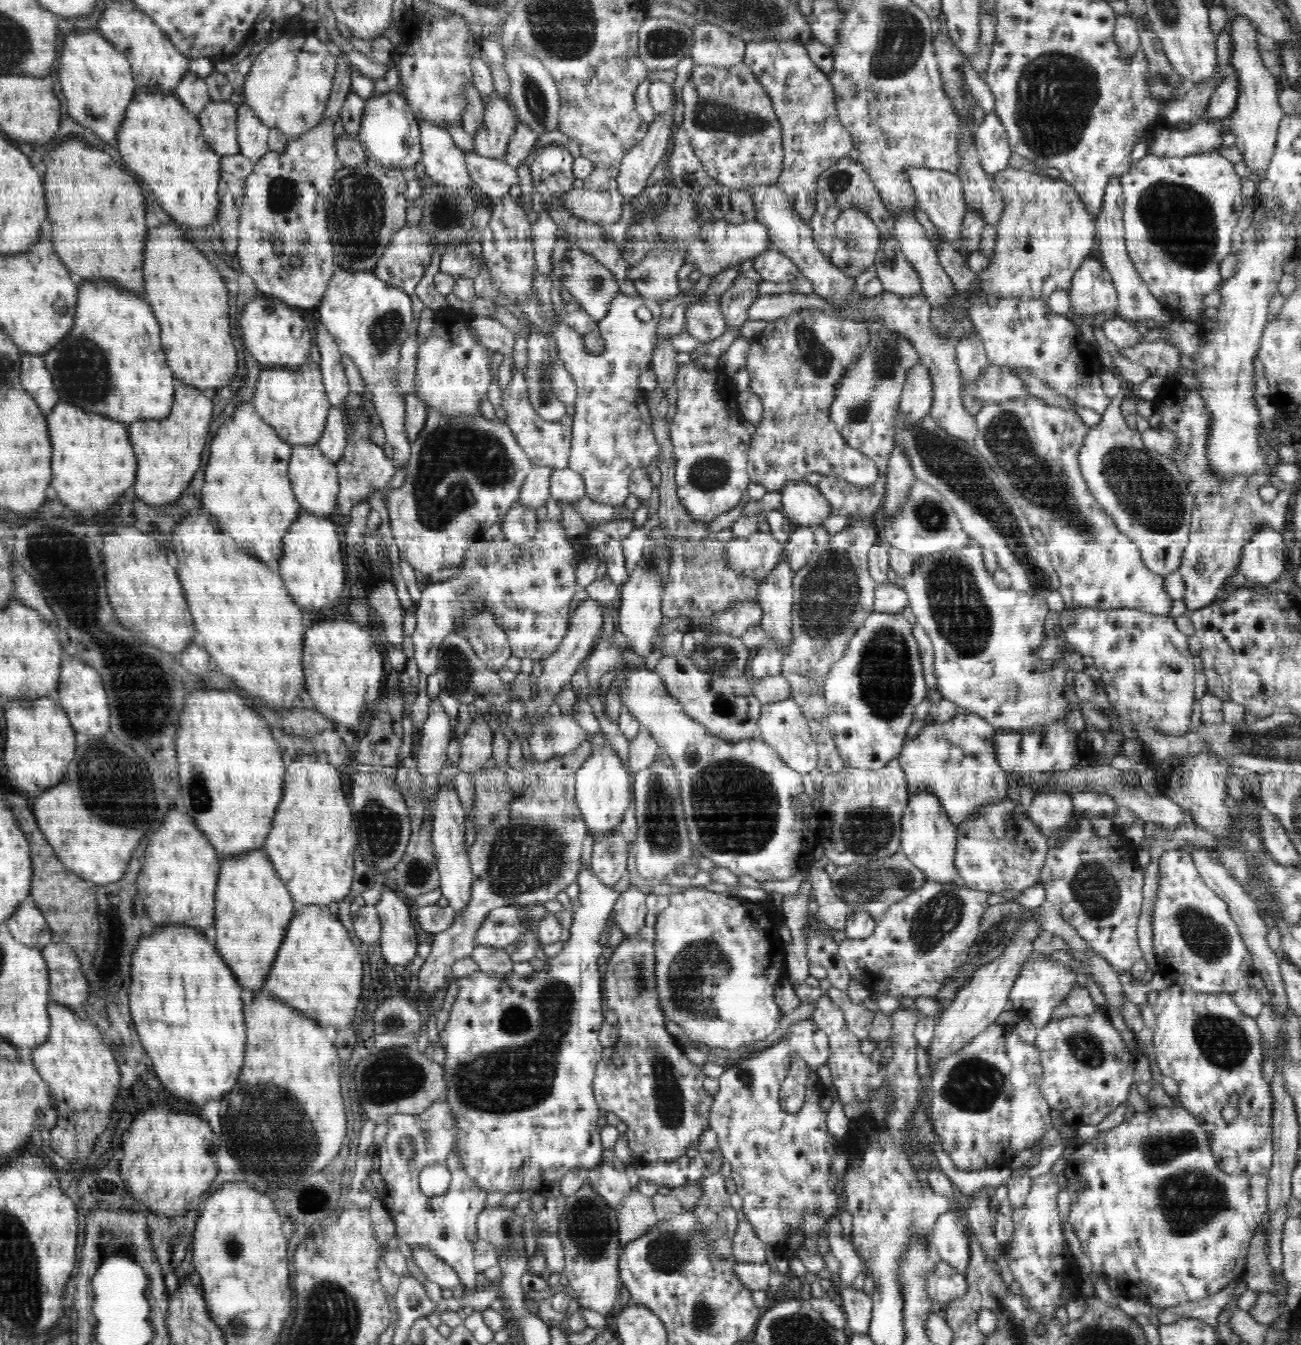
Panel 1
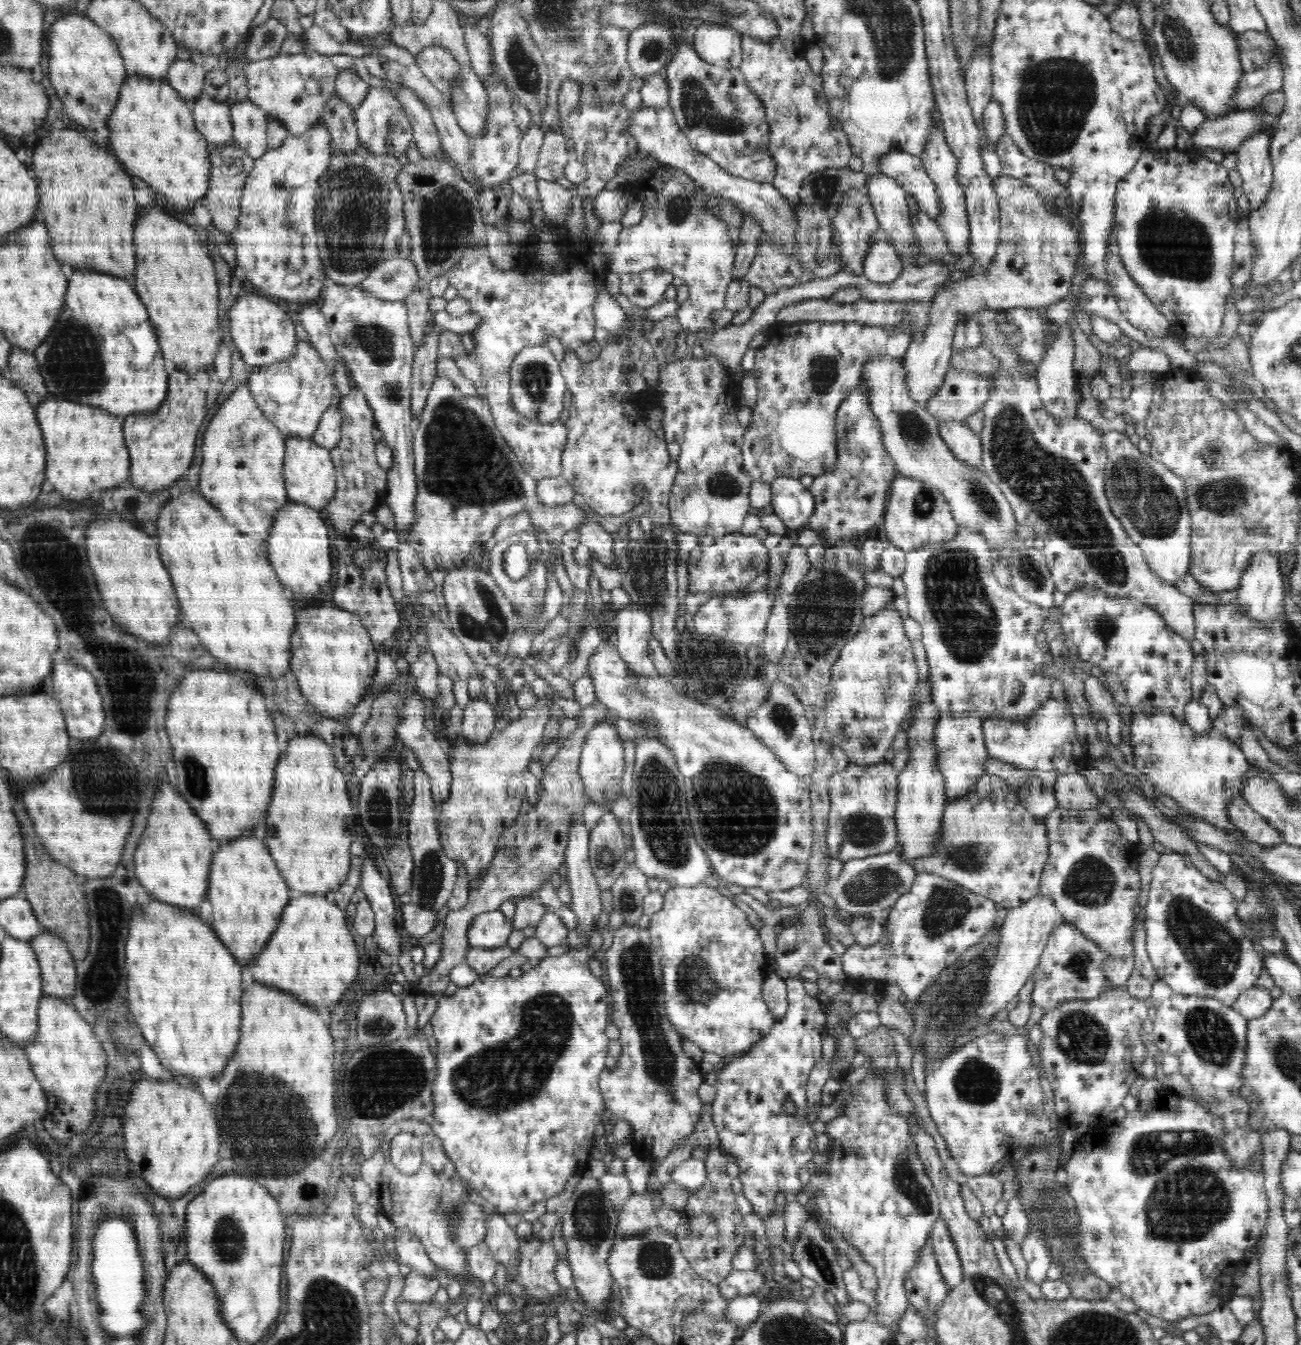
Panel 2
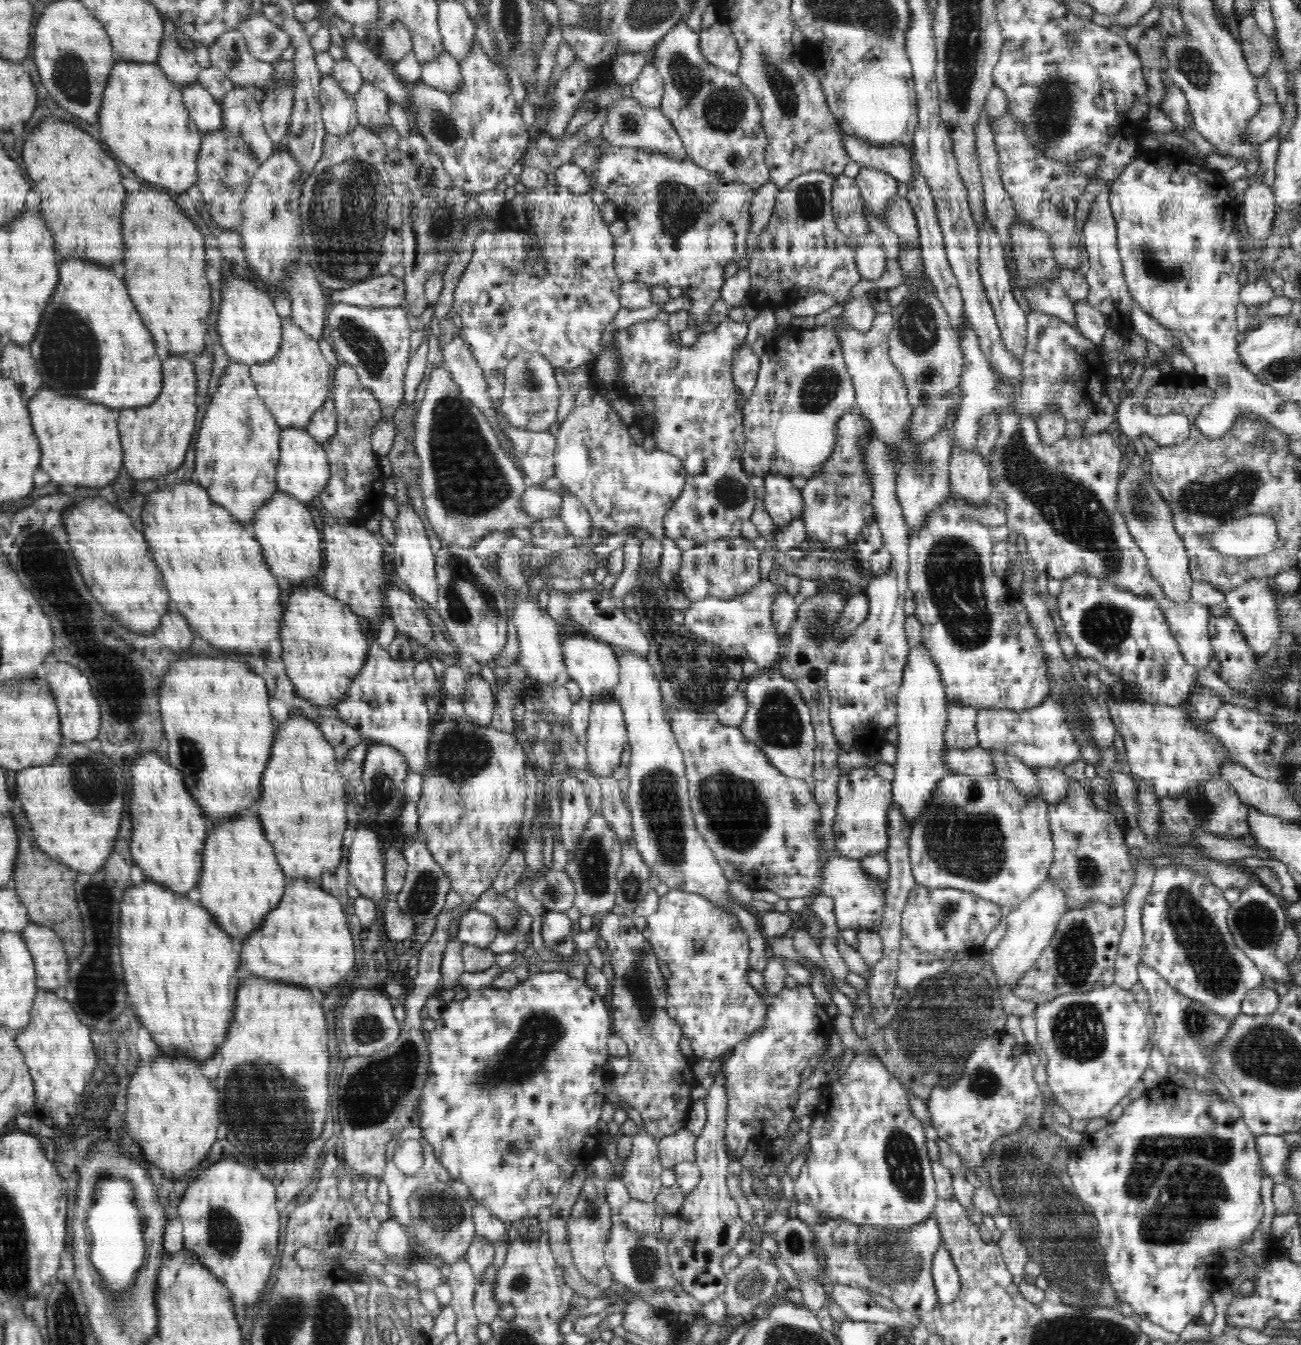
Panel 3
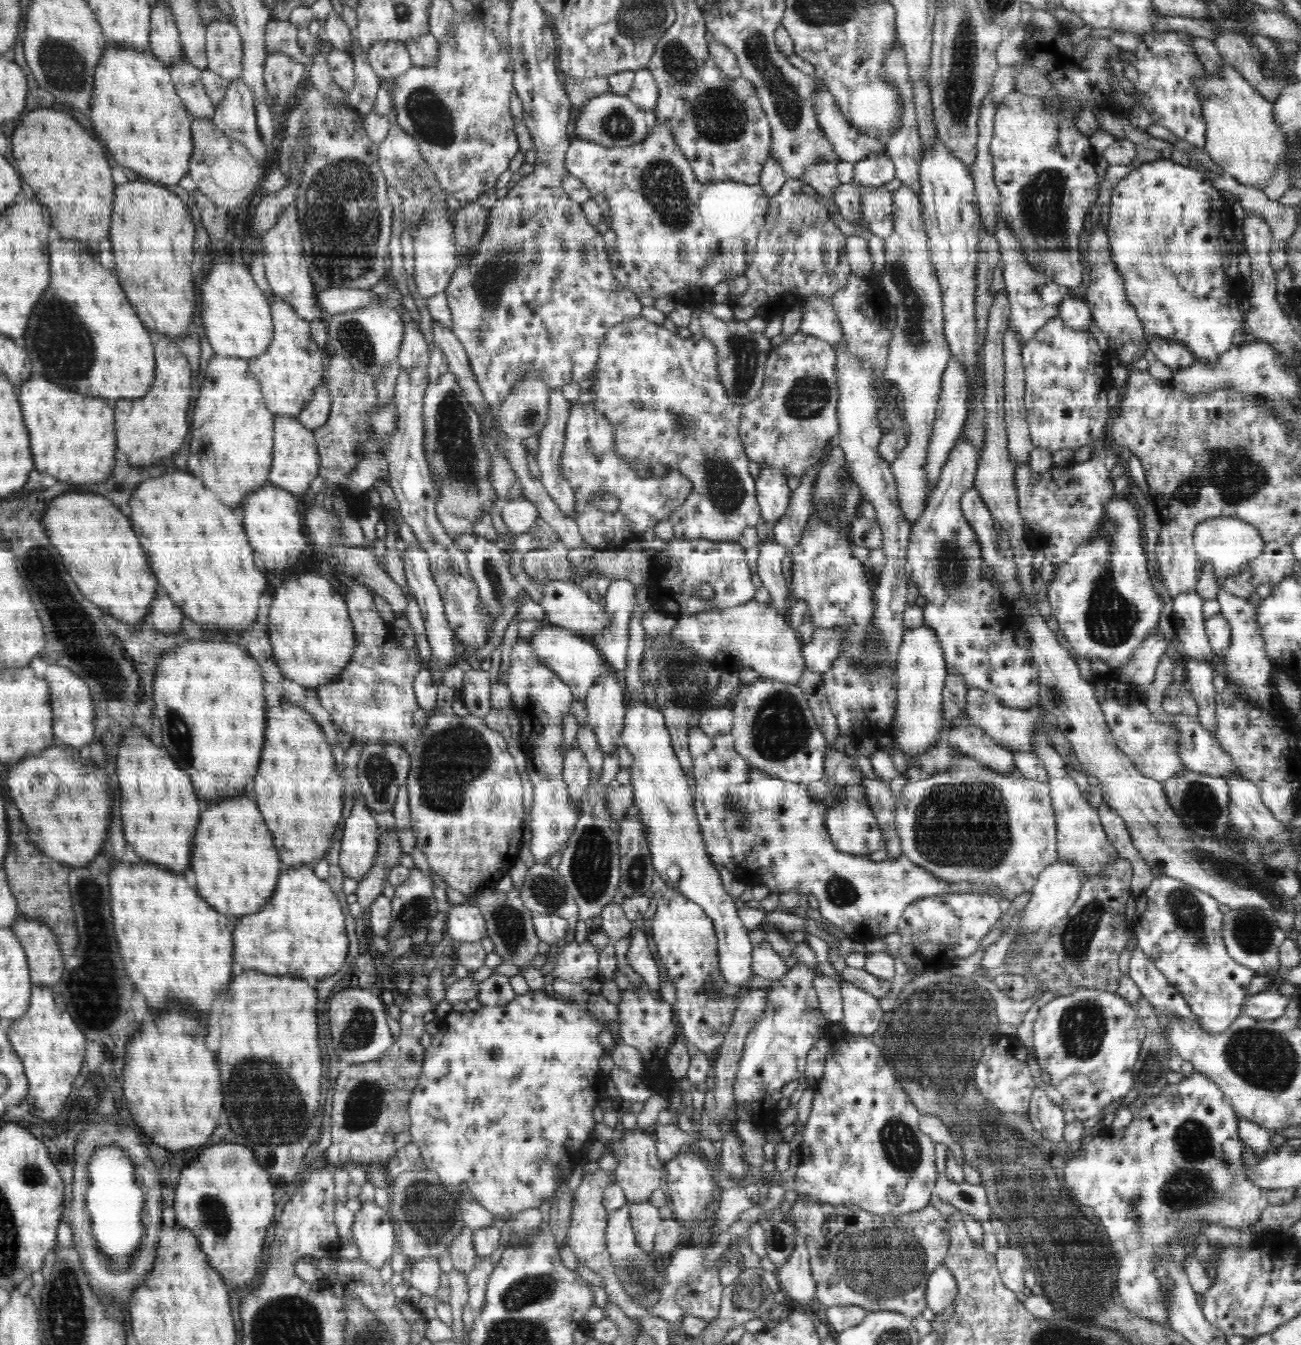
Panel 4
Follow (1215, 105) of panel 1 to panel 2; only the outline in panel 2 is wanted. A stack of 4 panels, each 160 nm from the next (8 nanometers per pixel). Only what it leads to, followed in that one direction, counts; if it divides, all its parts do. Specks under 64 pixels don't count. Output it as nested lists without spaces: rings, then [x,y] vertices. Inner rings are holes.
[[[1274,50],[1274,56],[1264,68],[1254,72],[1243,72],[1236,94],[1232,98],[1232,111],[1254,109],[1270,92],[1282,90],[1284,73],[1282,72],[1279,51]]]

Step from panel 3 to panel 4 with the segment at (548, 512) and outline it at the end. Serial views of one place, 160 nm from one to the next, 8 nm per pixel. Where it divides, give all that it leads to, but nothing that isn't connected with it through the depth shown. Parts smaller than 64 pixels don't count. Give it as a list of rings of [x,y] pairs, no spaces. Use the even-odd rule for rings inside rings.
[[[528,499],[508,501],[502,504],[502,518],[513,535],[525,534],[540,517],[536,505]]]

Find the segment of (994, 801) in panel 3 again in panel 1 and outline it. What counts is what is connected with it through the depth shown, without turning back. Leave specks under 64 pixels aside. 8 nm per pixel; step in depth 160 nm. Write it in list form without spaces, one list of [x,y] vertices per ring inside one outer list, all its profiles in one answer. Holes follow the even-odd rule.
[[[1010,796],[984,803],[969,819],[956,825],[954,866],[963,884],[972,890],[999,894],[1024,892],[1039,884],[1048,854],[1048,837]]]

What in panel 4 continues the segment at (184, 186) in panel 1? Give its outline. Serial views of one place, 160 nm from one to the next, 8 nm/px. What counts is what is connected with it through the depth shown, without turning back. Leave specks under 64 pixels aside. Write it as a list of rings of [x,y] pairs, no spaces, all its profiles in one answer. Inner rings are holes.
[[[108,45],[106,50],[104,50],[104,56],[100,57],[100,60],[96,65],[93,81],[95,87],[92,93],[90,110],[87,111],[90,112],[90,116],[92,117],[92,124],[94,124],[94,132],[96,132],[96,136],[102,140],[102,144],[106,146],[106,150],[114,156],[114,160],[116,160],[118,164],[122,164],[122,166],[130,166],[132,170],[136,170],[141,176],[146,176],[148,180],[155,180],[156,182],[162,182],[162,184],[177,184],[182,176],[188,175],[189,160],[193,149],[191,129],[192,117],[186,111],[182,99],[178,96],[168,66],[154,57],[149,50],[139,52],[138,50],[131,50],[130,48]]]

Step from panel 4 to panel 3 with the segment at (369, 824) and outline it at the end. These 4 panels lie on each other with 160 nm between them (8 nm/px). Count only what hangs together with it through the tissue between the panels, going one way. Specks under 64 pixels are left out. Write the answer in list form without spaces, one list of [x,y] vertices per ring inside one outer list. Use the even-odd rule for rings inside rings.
[[[358,825],[347,856],[349,882],[377,904],[384,896],[385,860],[378,834]]]

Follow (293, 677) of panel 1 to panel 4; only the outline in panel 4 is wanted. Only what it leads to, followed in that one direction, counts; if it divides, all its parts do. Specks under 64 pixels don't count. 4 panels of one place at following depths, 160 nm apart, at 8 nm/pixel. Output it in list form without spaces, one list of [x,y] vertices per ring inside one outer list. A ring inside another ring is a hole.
[[[172,470],[160,478],[138,484],[130,498],[132,530],[148,554],[150,566],[158,578],[161,591],[183,612],[184,616],[205,629],[219,626],[223,630],[239,631],[256,622],[258,601],[266,592],[264,572],[254,567],[254,549],[244,531],[244,517],[240,508],[224,504],[188,471]]]

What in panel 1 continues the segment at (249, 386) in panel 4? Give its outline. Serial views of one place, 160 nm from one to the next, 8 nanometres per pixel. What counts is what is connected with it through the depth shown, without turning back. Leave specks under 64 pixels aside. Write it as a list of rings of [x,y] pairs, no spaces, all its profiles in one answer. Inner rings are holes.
[[[251,401],[240,403],[234,409],[234,414],[232,414],[230,420],[219,426],[212,442],[210,442],[210,460],[208,460],[208,463],[206,464],[206,478],[202,490],[202,507],[208,511],[208,514],[212,516],[212,519],[214,519],[224,531],[232,535],[232,538],[235,538],[234,542],[236,542],[242,551],[246,551],[246,553],[254,555],[256,559],[260,559],[260,562],[266,563],[266,565],[270,565],[274,568],[278,567],[279,558],[281,557],[281,552],[283,551],[282,537],[288,534],[288,528],[292,526],[292,522],[294,522],[302,510],[304,510],[301,504],[296,500],[296,496],[292,491],[292,482],[290,482],[288,477],[291,448],[291,444],[284,442],[284,440],[276,434],[276,431],[274,431],[267,422],[264,422],[264,419],[260,417],[256,407],[251,403]]]

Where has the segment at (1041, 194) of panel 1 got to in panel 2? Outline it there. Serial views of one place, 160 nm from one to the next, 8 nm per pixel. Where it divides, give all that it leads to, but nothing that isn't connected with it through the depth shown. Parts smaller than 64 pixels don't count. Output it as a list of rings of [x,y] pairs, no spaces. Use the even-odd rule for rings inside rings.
[[[1000,174],[994,185],[1000,209],[1000,245],[996,250],[995,262],[986,274],[976,274],[956,281],[950,279],[945,282],[945,286],[940,287],[941,291],[937,292],[932,300],[928,326],[911,338],[911,343],[902,358],[908,392],[916,402],[926,404],[944,382],[946,372],[950,369],[955,326],[962,317],[974,317],[980,309],[987,308],[997,311],[1016,307],[1043,309],[1069,296],[1072,277],[1081,265],[1083,249],[1080,229],[1071,214],[1053,214],[1045,208],[1043,198],[1017,178]]]

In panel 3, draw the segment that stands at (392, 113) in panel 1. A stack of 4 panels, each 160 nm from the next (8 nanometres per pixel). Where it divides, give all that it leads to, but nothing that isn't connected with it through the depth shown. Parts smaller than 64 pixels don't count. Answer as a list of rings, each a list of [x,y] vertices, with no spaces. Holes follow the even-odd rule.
[[[364,81],[353,97],[360,125],[379,134],[384,132],[386,124],[392,123],[389,117],[388,95],[375,84]]]

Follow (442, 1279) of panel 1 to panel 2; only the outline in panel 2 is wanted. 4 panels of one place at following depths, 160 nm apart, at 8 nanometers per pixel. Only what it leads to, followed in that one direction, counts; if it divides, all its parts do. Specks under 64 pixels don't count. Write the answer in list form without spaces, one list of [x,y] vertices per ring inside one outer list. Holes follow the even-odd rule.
[[[397,1229],[395,1232],[394,1252],[398,1263],[409,1265],[412,1270],[432,1275],[437,1278],[437,1269],[424,1245],[406,1229]]]

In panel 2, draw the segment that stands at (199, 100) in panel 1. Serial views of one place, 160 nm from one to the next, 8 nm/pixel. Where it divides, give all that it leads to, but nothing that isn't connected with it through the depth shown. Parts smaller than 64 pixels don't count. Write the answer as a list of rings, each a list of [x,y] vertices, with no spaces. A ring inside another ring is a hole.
[[[176,58],[169,64],[165,80],[178,91],[180,97],[192,102],[203,91],[205,74],[199,64]]]

